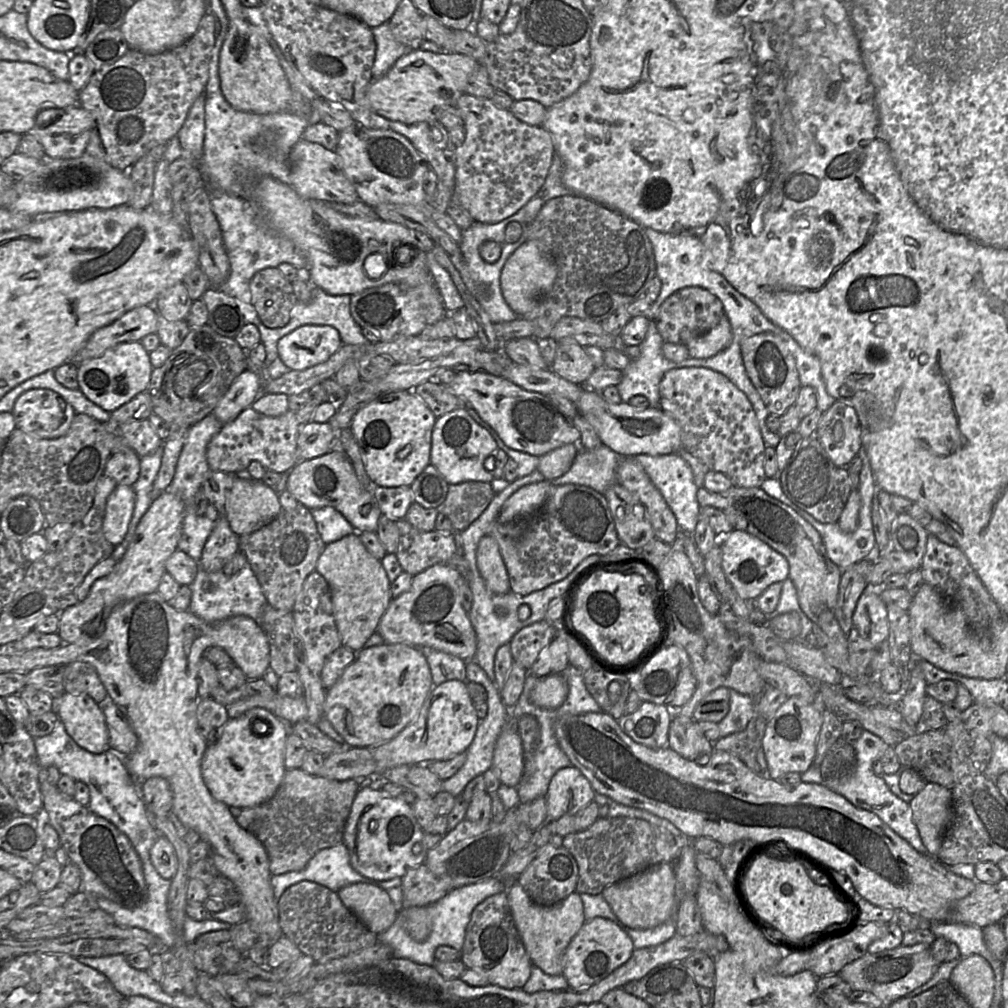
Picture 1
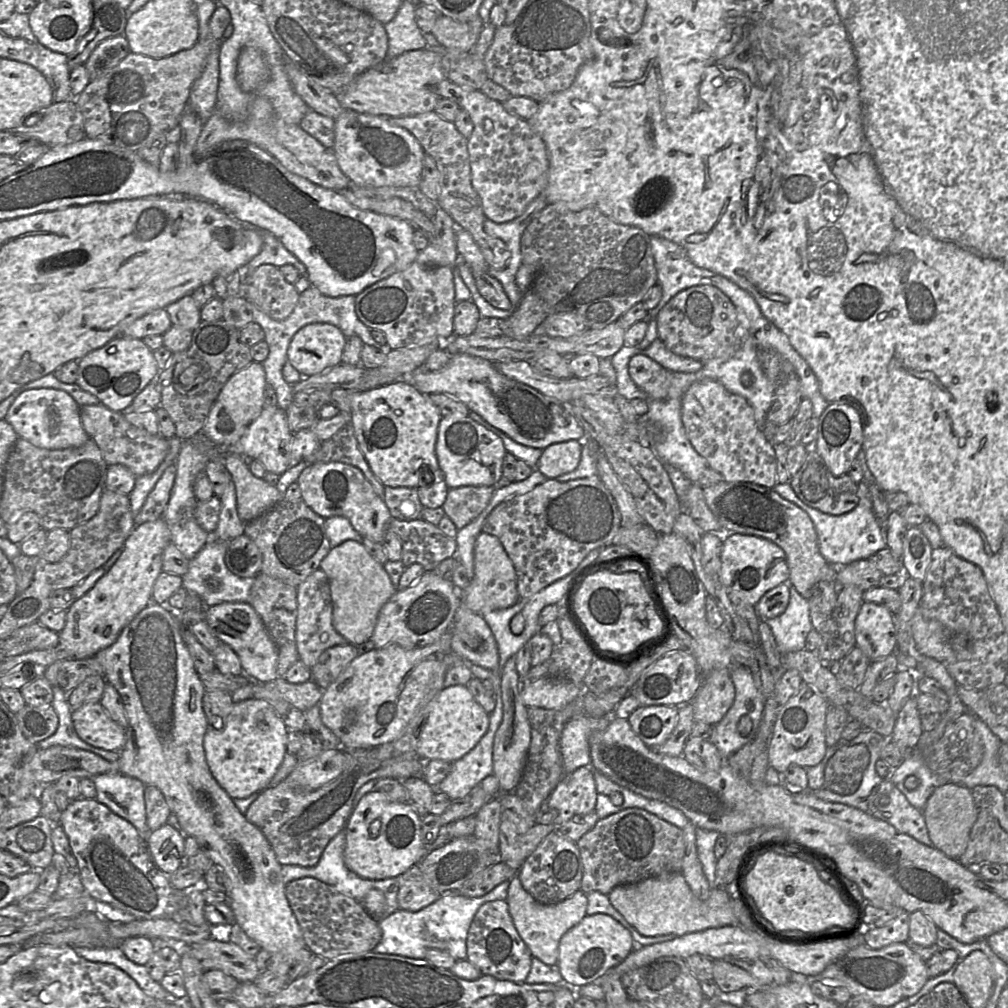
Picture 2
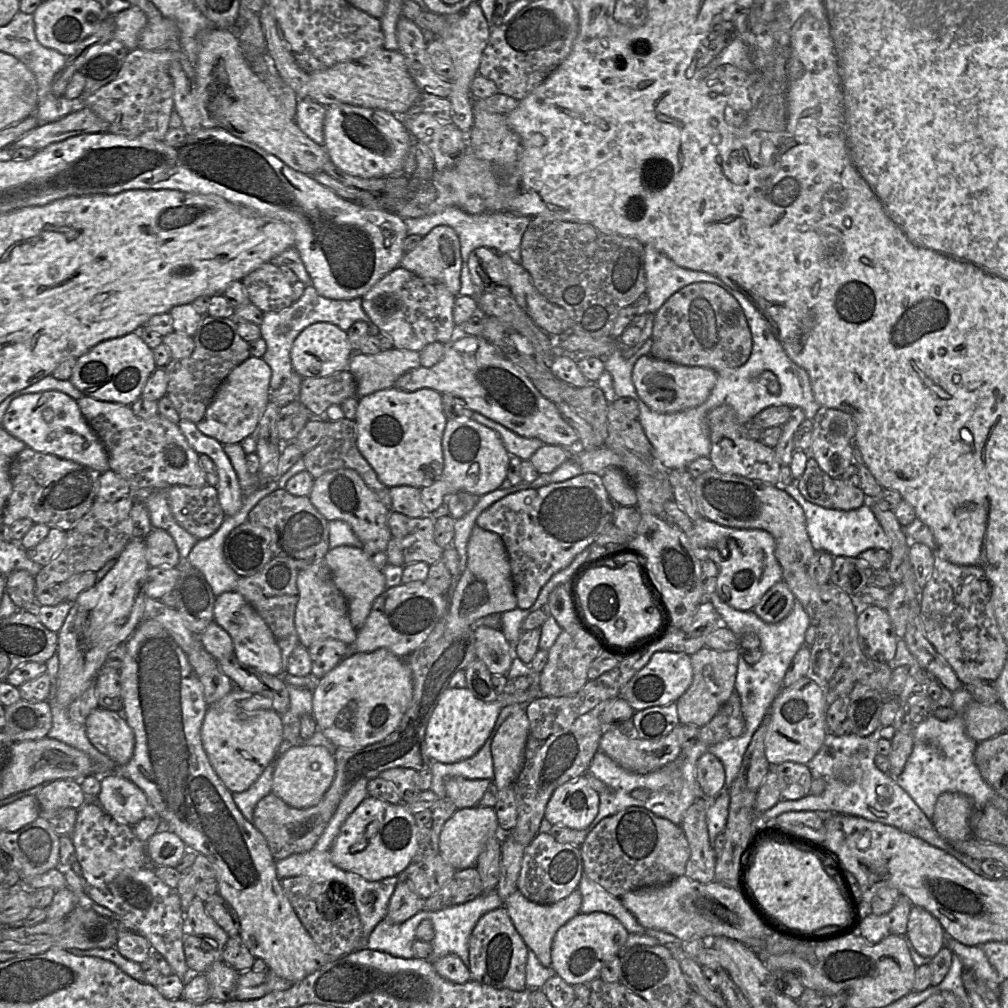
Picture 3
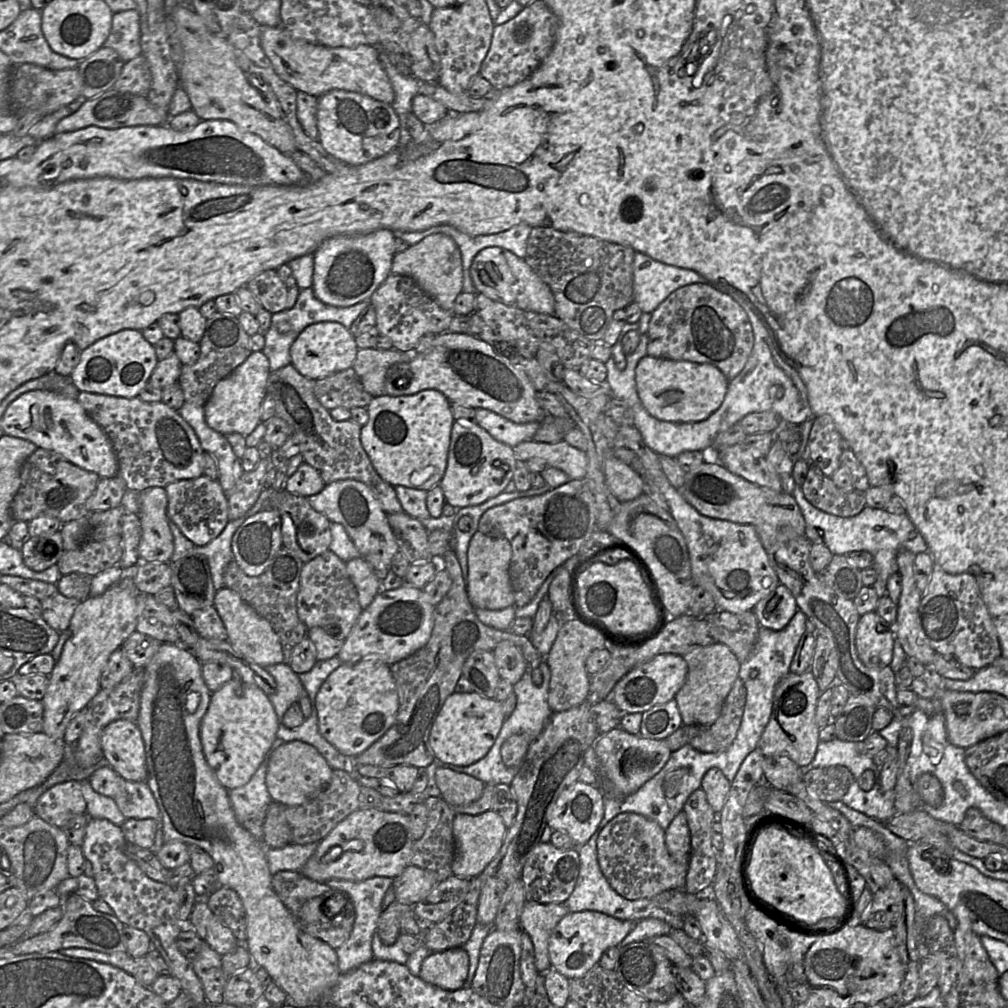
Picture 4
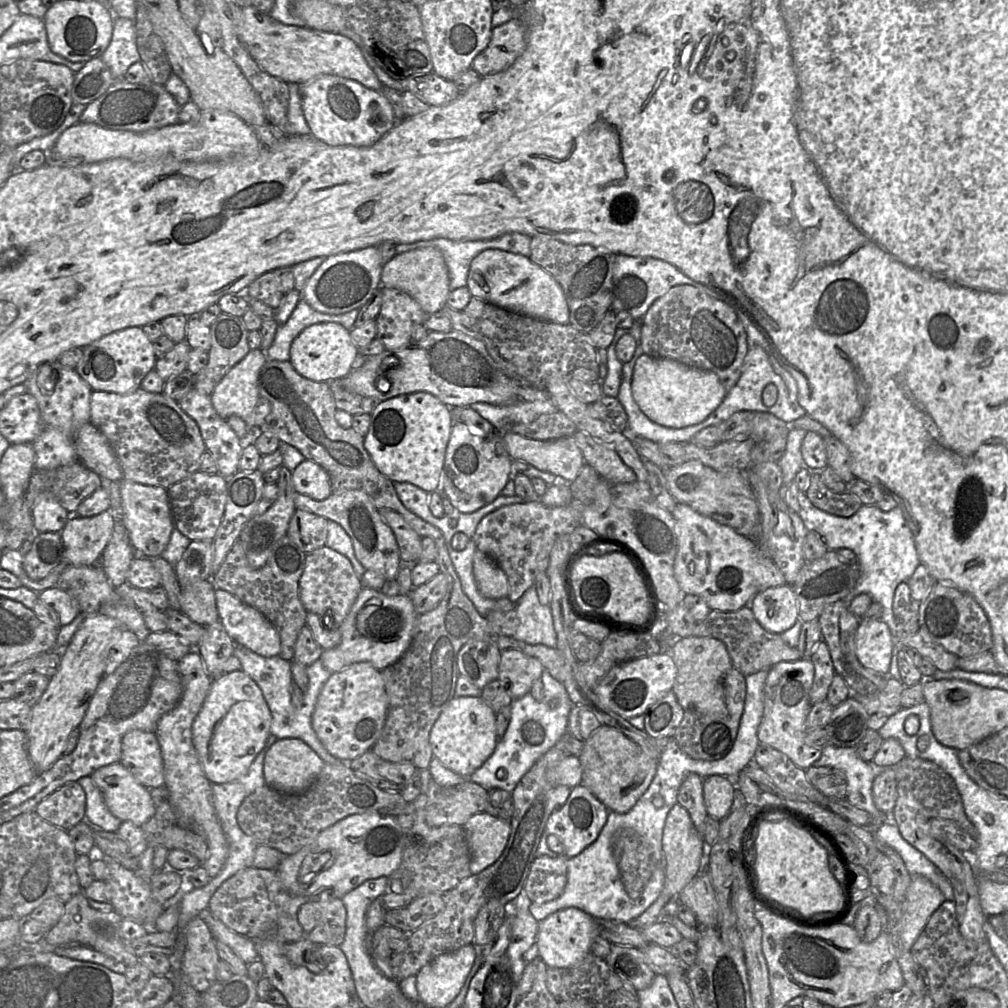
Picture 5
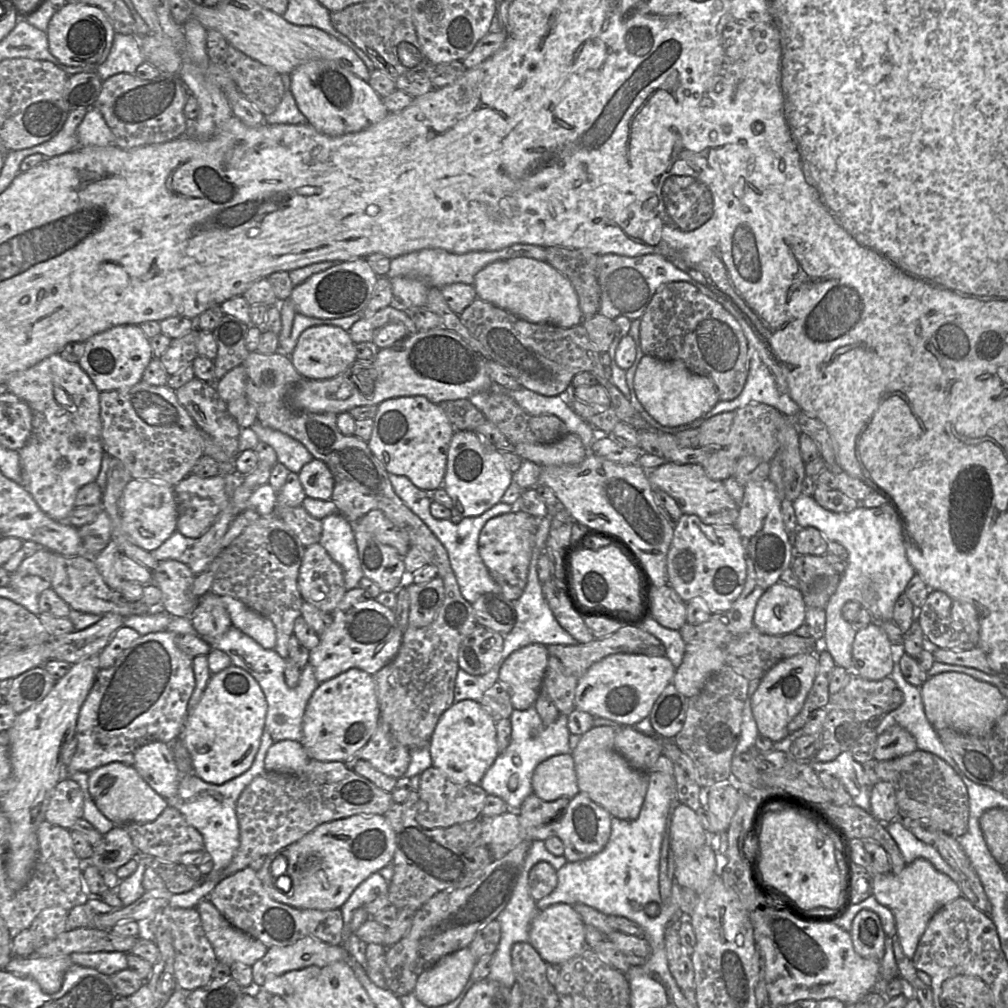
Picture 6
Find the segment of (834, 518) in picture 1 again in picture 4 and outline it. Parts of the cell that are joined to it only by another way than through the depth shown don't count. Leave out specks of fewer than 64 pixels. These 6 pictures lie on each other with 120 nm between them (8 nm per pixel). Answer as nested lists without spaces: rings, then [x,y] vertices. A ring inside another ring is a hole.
[[[813,463],[809,465],[801,490],[811,505],[839,517],[855,516],[866,507],[864,493],[855,490],[843,492]]]

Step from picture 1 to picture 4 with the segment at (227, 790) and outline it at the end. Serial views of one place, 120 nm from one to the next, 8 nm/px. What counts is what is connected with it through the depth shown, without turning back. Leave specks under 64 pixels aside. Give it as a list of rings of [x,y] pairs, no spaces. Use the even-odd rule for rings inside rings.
[[[232,678],[212,693],[200,726],[202,750],[216,778],[228,791],[251,780],[277,738],[277,730],[274,707],[260,688]]]

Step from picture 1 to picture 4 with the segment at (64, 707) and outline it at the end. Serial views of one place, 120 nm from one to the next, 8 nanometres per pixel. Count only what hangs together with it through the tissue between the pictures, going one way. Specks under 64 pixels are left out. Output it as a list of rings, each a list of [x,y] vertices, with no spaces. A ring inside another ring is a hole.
[[[119,719],[108,724],[102,733],[101,746],[106,763],[123,779],[146,782],[145,744],[135,722]]]

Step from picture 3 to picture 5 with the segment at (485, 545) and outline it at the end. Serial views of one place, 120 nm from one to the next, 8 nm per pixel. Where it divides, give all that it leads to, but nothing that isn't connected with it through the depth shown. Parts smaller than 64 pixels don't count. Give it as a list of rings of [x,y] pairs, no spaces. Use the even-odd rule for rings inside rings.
[[[480,550],[473,556],[473,575],[480,594],[488,599],[508,597],[508,578],[497,562]]]

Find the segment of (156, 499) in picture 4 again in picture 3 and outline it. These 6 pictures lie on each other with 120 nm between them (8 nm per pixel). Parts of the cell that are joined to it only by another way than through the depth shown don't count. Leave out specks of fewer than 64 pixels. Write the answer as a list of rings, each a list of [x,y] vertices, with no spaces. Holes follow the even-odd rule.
[[[153,528],[145,545],[150,567],[178,567],[182,562],[174,538],[163,529]]]

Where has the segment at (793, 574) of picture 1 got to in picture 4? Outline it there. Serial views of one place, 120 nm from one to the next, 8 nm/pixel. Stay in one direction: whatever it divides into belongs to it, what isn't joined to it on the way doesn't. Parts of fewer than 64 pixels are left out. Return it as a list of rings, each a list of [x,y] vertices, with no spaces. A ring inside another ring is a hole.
[[[712,457],[686,472],[683,486],[677,490],[693,508],[706,517],[755,527],[767,552],[776,543],[778,532],[784,526],[791,527],[798,536],[805,536],[805,521],[792,495],[757,486],[731,473]]]

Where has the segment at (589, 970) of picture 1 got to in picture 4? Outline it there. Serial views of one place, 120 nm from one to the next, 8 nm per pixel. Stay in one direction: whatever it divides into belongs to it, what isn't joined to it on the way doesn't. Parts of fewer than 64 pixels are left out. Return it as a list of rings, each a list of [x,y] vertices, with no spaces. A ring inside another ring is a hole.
[[[592,910],[569,912],[557,923],[549,938],[548,955],[551,968],[567,979],[582,977],[599,963],[606,949],[614,946],[618,947],[637,922],[620,920]]]

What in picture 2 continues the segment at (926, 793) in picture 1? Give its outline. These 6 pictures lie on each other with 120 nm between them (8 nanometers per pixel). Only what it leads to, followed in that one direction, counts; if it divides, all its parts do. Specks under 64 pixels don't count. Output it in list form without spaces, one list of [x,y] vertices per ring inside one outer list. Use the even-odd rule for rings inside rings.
[[[945,783],[932,792],[922,814],[933,846],[948,857],[958,860],[966,850],[969,833],[977,819],[971,790],[961,784]]]

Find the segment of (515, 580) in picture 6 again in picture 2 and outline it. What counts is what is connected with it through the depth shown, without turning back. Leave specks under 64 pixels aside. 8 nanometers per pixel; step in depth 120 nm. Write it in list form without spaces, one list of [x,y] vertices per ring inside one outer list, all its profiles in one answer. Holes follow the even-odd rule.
[[[598,475],[559,482],[547,479],[531,491],[498,504],[487,516],[482,531],[497,537],[511,559],[520,599],[528,599],[551,583],[570,574],[594,549],[612,545],[621,527],[621,517],[610,491]]]

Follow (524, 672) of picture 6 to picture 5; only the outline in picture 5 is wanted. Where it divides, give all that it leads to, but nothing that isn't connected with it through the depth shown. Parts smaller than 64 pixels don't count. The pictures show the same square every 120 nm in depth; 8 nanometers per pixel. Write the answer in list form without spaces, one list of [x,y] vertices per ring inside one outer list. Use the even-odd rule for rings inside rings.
[[[517,649],[501,651],[498,679],[509,689],[512,699],[522,698],[531,691],[533,683],[541,679],[544,666]]]

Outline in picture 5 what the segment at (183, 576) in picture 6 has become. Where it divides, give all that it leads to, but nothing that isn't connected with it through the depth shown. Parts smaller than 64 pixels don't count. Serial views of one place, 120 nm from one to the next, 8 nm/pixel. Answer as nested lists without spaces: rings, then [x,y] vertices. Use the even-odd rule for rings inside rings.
[[[212,580],[183,585],[180,590],[180,605],[180,611],[199,625],[209,626],[219,621]]]

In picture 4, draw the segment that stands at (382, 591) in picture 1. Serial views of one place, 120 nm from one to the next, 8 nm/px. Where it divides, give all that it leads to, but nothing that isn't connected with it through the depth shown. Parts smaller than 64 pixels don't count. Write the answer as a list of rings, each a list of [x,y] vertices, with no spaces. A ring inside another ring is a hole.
[[[363,557],[346,562],[346,569],[357,590],[361,608],[367,608],[381,591],[382,581],[370,570]]]

